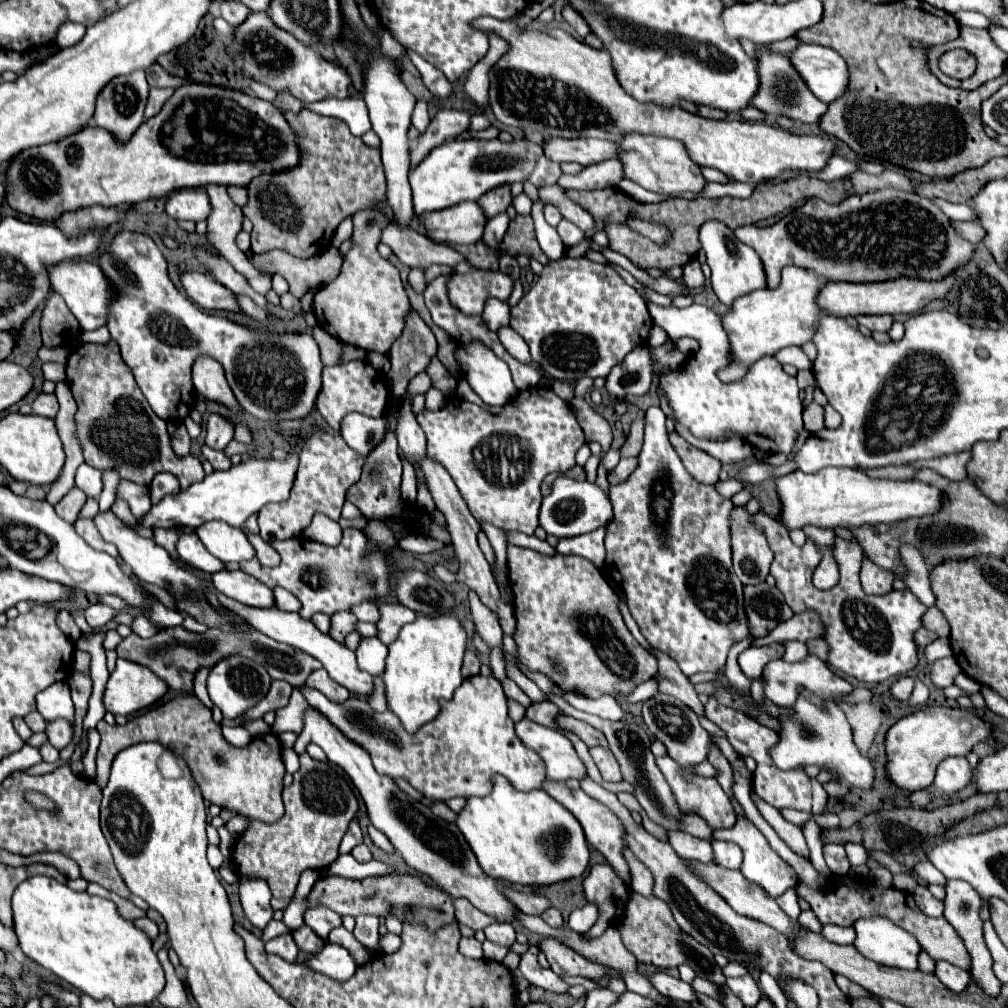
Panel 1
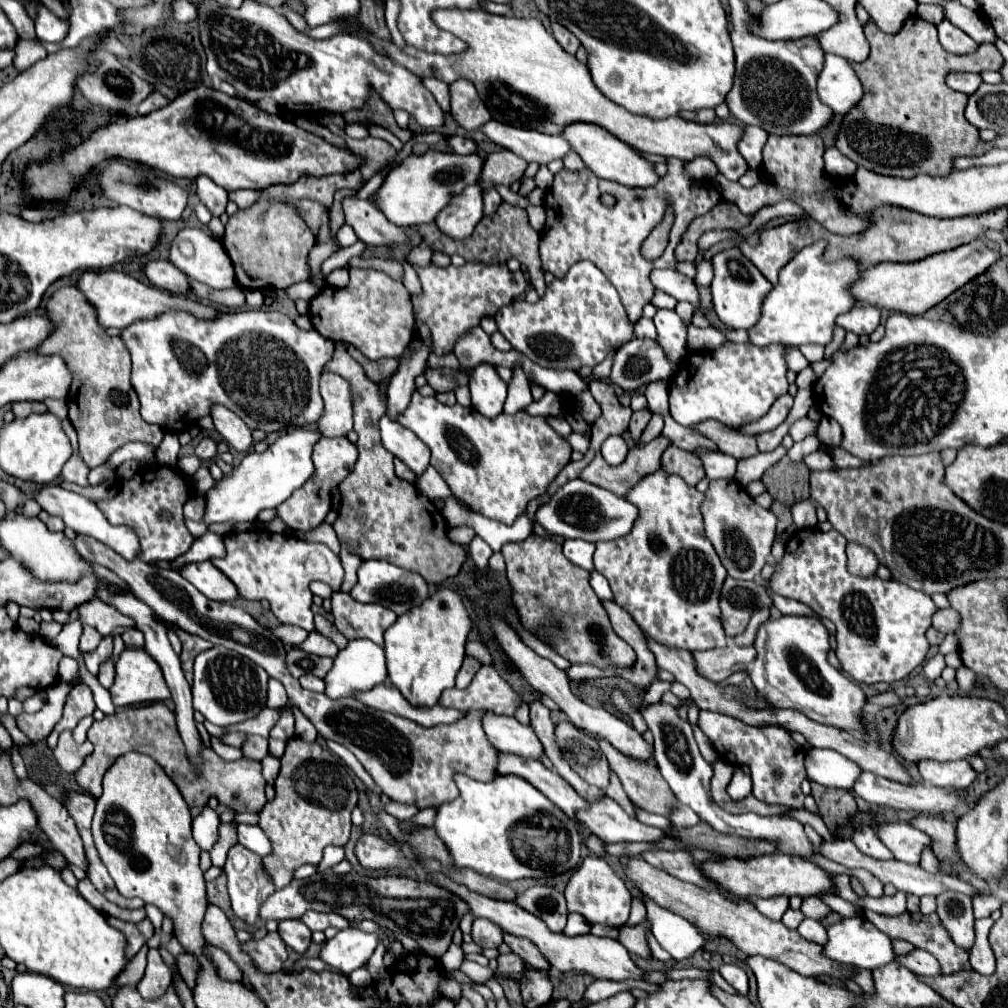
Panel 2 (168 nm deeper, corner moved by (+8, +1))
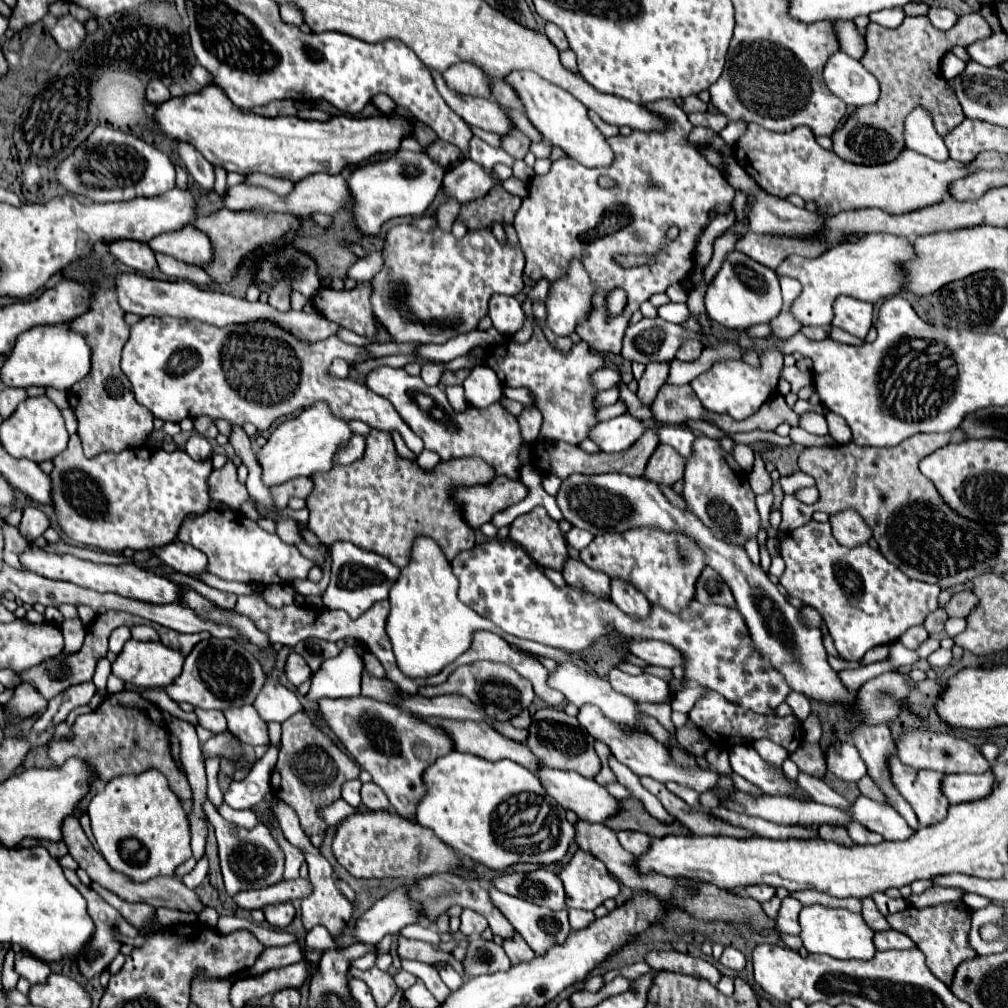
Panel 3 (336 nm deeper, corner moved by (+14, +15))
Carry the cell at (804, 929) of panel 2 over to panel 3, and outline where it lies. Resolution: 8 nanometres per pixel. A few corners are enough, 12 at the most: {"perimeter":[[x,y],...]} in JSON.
{"perimeter":[[785,897],[775,919],[781,933],[799,935],[797,913],[803,905]]}

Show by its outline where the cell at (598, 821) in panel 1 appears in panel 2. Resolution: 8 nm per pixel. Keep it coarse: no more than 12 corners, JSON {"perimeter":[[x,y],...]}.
{"perimeter":[[497,755],[497,775],[515,773],[571,819],[583,797],[537,759]]}

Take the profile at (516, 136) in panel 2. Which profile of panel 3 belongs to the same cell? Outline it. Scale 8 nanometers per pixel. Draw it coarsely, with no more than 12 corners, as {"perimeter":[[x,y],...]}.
{"perimeter":[[433,73],[437,91],[465,123],[507,135],[515,129],[495,101],[465,97]]}

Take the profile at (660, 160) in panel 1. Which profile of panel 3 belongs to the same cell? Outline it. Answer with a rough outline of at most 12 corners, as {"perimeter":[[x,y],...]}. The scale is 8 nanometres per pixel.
{"perimeter":[[513,71],[531,123],[585,167],[613,151],[585,105],[533,71]]}

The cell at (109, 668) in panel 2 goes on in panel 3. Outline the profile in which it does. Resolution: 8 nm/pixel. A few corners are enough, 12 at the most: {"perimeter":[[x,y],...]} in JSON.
{"perimeter":[[99,659],[93,683],[101,691],[111,675],[111,661]]}

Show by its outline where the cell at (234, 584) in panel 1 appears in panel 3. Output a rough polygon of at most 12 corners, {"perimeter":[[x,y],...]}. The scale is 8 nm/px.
{"perimeter":[[183,541],[153,549],[185,575],[207,573],[207,557]]}

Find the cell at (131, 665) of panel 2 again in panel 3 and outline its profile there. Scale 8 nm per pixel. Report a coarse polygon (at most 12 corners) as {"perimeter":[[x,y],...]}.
{"perimeter":[[129,639],[113,661],[127,687],[179,677],[185,657],[163,643]]}

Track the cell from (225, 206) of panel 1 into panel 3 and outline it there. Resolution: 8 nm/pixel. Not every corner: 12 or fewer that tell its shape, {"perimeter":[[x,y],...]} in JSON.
{"perimeter":[[179,143],[187,173],[203,189],[215,183],[213,165],[193,145]]}

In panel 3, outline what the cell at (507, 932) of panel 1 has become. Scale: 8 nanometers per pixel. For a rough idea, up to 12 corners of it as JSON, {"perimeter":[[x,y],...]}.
{"perimeter":[[473,909],[461,913],[461,933],[471,937],[487,929],[487,921]]}

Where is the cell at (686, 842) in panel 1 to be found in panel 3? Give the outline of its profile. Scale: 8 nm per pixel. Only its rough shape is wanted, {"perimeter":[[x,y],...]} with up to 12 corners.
{"perimeter":[[539,767],[547,793],[579,819],[605,823],[623,811],[595,779]]}

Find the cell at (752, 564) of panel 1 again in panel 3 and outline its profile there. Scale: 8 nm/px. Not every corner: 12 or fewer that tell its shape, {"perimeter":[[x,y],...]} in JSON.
{"perimeter":[[699,437],[683,497],[715,537],[745,545],[761,517],[749,473]]}

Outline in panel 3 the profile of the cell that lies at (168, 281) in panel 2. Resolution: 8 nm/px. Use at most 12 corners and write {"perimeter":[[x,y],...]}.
{"perimeter":[[137,241],[107,243],[127,267],[149,273],[157,269],[155,251]]}

